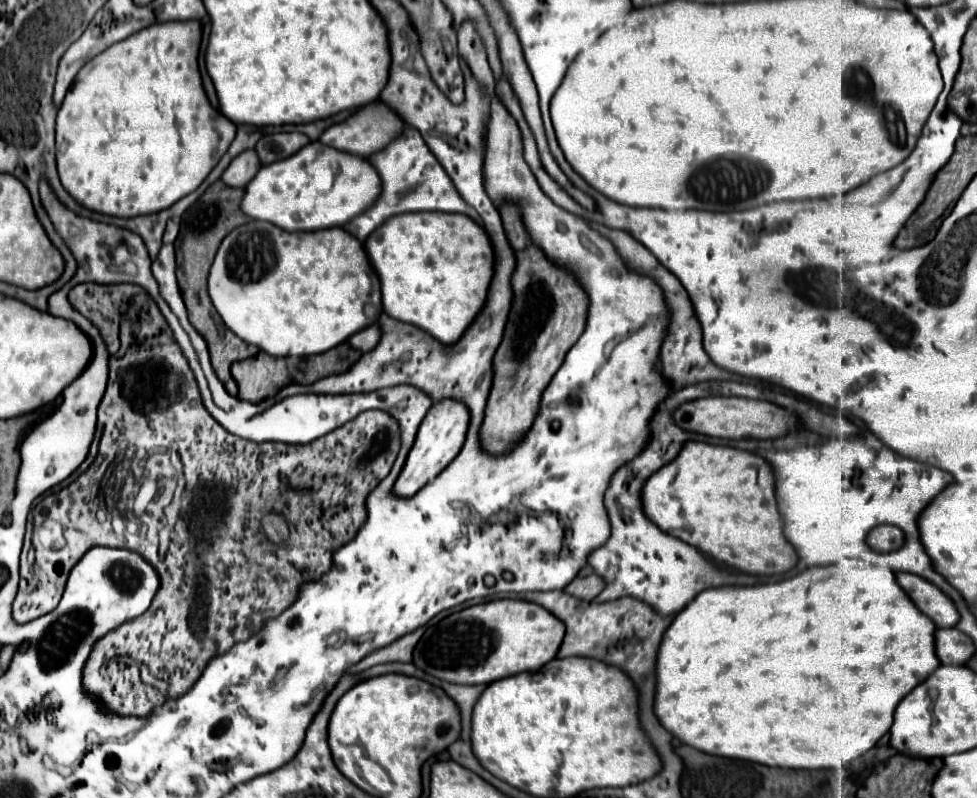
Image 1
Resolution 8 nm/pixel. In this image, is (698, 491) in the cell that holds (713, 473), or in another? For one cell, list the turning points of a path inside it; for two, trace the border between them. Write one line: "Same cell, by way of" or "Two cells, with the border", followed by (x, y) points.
Same cell, by way of (707, 484)

